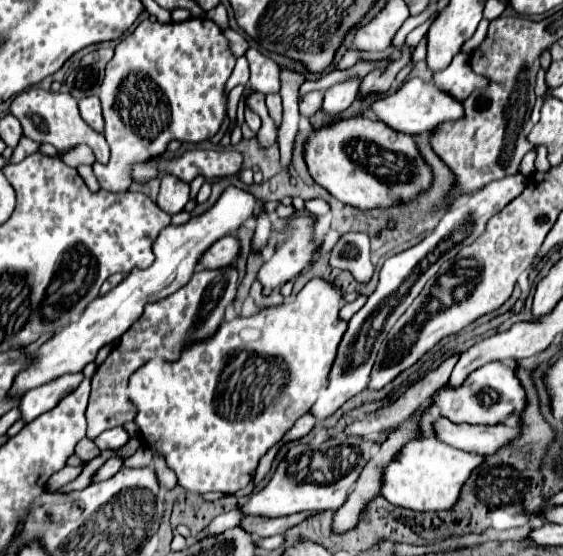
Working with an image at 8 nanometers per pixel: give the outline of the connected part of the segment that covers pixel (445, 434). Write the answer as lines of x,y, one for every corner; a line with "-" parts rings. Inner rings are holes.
437,419
433,423
433,431
439,441
477,455
491,455
519,435
519,427
467,425
467,423
457,425
451,423
449,419

